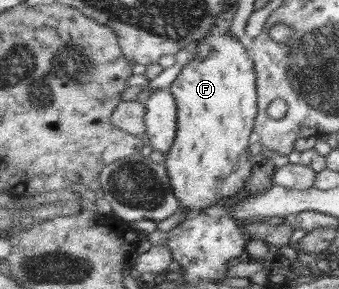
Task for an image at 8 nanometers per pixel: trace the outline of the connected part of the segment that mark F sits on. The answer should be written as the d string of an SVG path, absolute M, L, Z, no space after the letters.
M213 31L194 48L195 58L185 64L176 79L169 86L178 101L178 132L175 143L167 153L165 167L168 170L171 186L182 206L188 208L189 216L203 213L203 208L215 206L229 197L241 193L245 182L252 174L249 162L249 145L254 140L255 122L258 116L258 73L255 62L247 47L224 32L215 35Z

